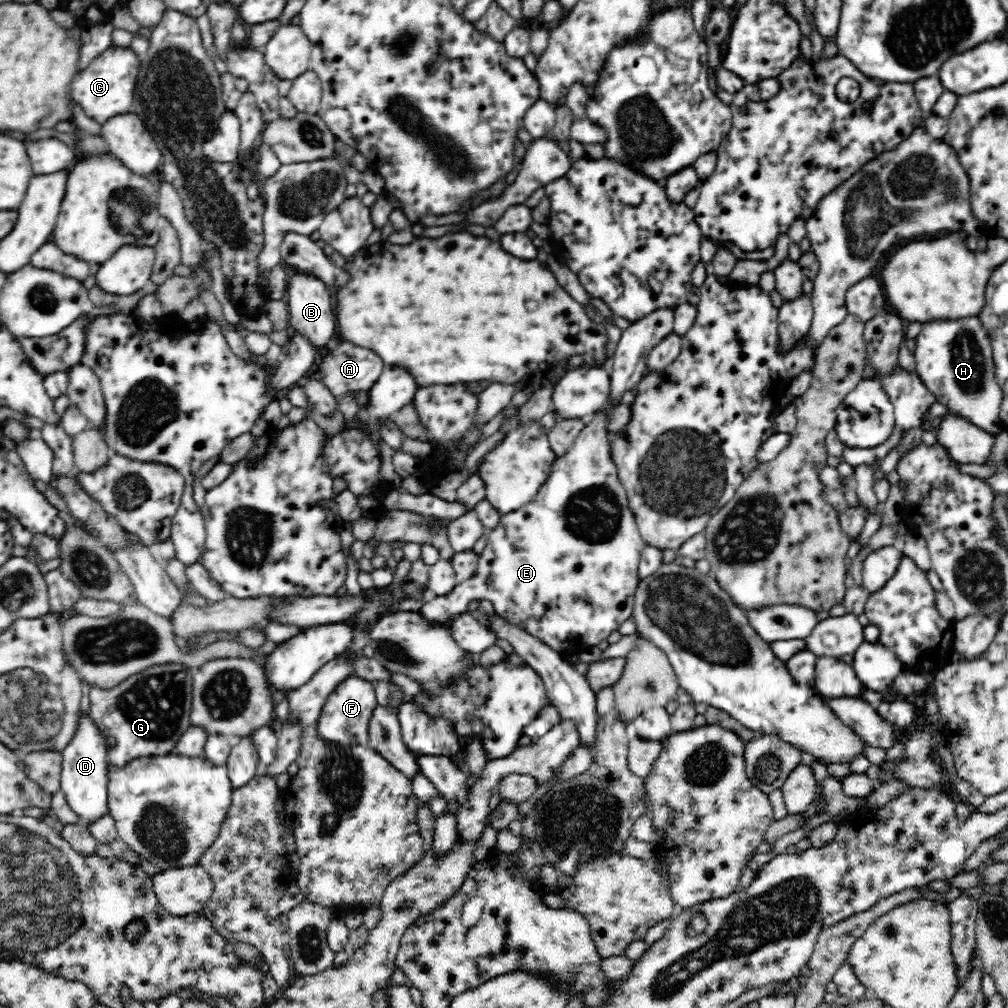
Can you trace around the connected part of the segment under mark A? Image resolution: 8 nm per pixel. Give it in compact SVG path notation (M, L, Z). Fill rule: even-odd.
M345 341L327 353L320 370L323 383L340 399L344 392L369 391L380 378L384 362L372 350Z

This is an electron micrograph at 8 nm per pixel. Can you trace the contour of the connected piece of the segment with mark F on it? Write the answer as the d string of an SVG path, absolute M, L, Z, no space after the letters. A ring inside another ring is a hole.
M356 675L340 682L338 687L329 695L320 714L318 731L320 737L338 746L362 747L368 746L370 739L370 720L374 709L378 706L375 682L362 679Z

